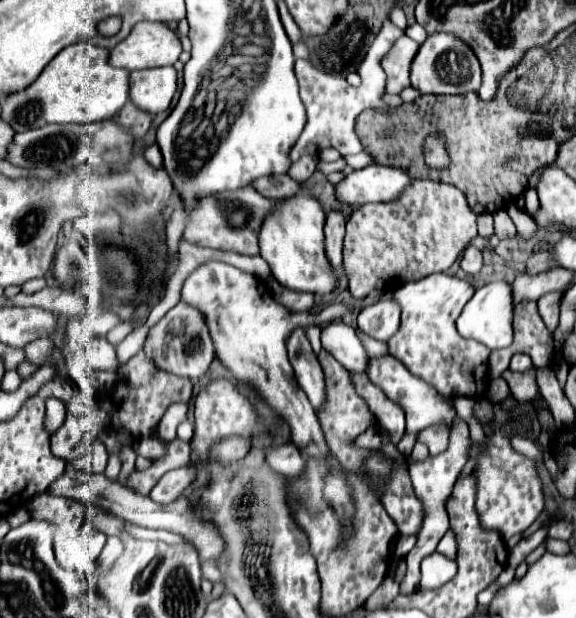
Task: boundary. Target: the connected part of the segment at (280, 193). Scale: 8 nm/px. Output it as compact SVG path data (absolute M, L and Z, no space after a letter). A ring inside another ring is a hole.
M276 174L276 176L256 178L252 182L252 188L270 200L284 200L294 196L300 190L300 184L294 182L288 174Z

